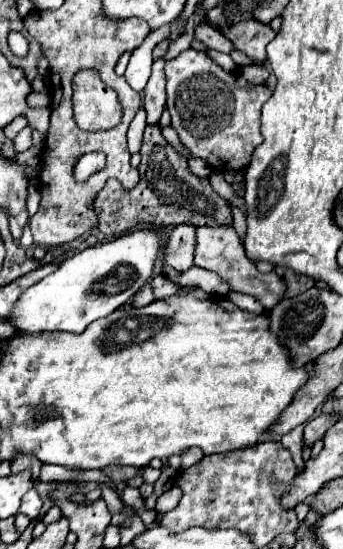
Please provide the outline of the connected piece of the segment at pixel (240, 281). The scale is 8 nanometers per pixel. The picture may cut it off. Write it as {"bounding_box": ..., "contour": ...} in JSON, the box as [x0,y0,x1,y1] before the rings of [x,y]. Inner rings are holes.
{"bounding_box":[194,227,286,311],"contour":[[[200,227],[196,229],[196,255],[194,265],[214,271],[224,283],[230,285],[232,291],[254,295],[266,311],[270,311],[276,303],[282,301],[286,293],[286,283],[280,279],[274,271],[272,273],[260,273],[256,265],[244,255],[244,245],[238,239],[234,227]]]}

